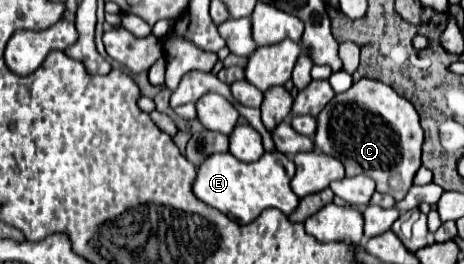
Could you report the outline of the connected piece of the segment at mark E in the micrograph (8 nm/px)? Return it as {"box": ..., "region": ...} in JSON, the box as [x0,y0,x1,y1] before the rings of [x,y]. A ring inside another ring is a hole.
{"box":[192,152,298,224],"region":[[[230,152],[216,153],[206,156],[196,168],[192,192],[198,200],[224,212],[234,222],[250,224],[266,208],[278,208],[288,216],[298,206],[298,196],[290,188],[290,178],[292,174],[286,172],[276,152],[264,154],[260,160],[252,163],[241,162]]]}

